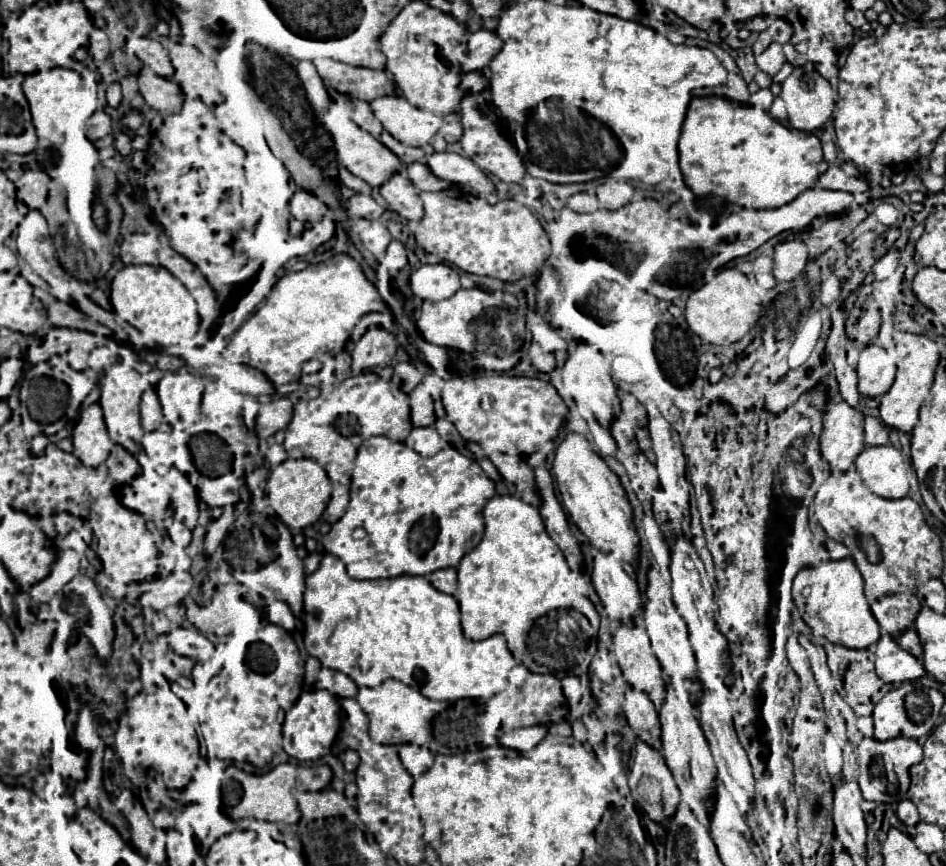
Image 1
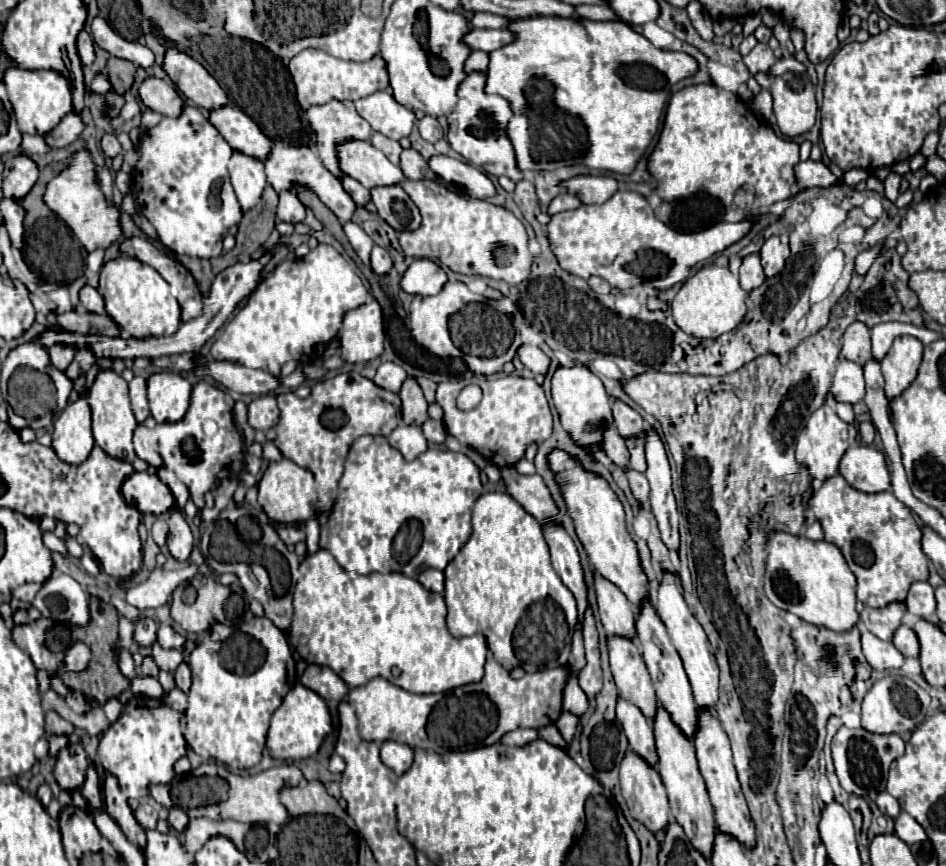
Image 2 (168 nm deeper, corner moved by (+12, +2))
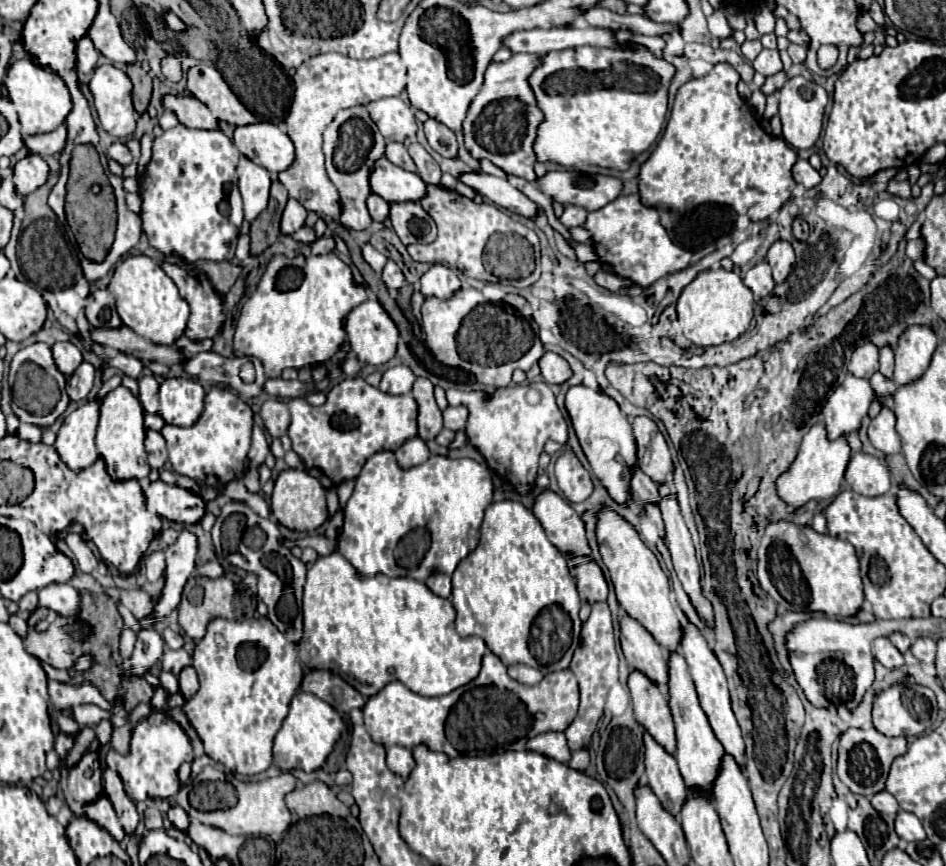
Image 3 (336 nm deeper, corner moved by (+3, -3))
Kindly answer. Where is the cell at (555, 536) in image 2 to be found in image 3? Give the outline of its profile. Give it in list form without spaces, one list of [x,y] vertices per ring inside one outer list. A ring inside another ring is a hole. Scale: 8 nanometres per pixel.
[[[571,556],[567,558],[571,576],[575,578],[577,592],[583,602],[595,604],[607,600],[607,582],[601,568],[593,562],[591,556]]]

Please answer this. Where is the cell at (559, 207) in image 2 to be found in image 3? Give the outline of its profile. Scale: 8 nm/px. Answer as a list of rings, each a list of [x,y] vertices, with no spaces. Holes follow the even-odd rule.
[[[565,206],[565,212],[559,220],[563,226],[571,228],[571,226],[581,226],[585,218],[587,218],[587,210],[581,210],[581,206]]]

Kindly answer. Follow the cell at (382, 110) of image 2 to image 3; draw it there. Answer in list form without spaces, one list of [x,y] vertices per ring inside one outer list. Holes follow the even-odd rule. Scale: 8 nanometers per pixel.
[[[381,98],[367,104],[369,116],[381,130],[385,140],[403,142],[405,138],[415,138],[417,120],[409,104],[401,98]]]

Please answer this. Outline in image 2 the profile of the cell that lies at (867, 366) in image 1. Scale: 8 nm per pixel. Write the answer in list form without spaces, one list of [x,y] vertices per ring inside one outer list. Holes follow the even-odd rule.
[[[842,359],[836,367],[830,395],[842,403],[858,403],[864,397],[864,375],[862,367],[854,361]]]

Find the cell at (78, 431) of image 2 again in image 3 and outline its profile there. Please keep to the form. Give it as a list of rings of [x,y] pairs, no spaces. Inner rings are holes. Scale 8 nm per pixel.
[[[87,402],[73,410],[61,424],[55,440],[55,450],[71,470],[89,468],[97,458],[95,430],[99,422],[99,404]]]

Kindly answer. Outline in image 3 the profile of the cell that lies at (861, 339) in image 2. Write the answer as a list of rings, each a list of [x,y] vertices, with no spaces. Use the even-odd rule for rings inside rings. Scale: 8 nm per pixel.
[[[873,342],[857,346],[849,362],[849,372],[859,378],[871,378],[871,374],[877,370],[879,370],[879,348]]]

